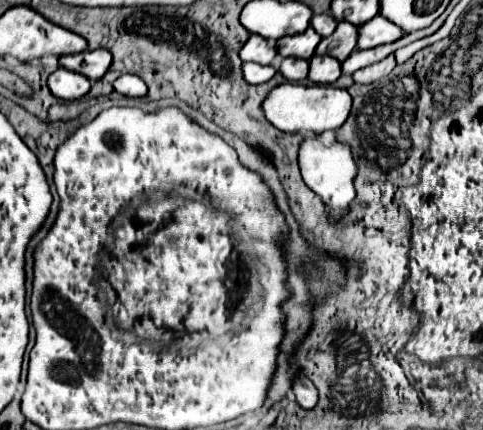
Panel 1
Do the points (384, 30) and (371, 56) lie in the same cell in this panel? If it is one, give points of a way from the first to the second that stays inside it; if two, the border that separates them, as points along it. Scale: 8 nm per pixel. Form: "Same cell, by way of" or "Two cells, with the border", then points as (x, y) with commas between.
Two cells, with the border (357, 49), (371, 49), (376, 48), (377, 46), (390, 44), (391, 42), (396, 42), (397, 40), (400, 40), (402, 37), (405, 37), (406, 33)

